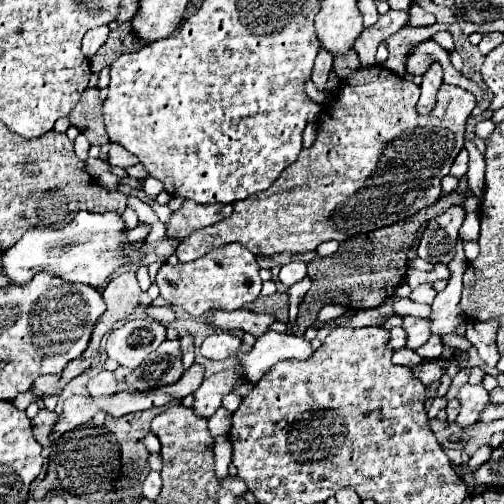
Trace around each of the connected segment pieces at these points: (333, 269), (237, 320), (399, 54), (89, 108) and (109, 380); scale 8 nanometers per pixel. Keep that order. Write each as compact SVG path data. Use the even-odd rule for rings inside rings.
M457 192L442 197L436 204L422 209L418 214L410 216L408 220L400 220L396 224L378 228L368 234L360 234L354 238L344 240L332 256L314 258L308 264L308 276L312 278L312 288L304 296L296 318L296 330L290 326L290 334L302 334L324 304L340 304L348 310L364 310L364 308L378 308L386 298L396 294L396 288L404 282L408 270L408 250L416 238L416 232L423 223L429 222L432 216L440 216L452 205L463 206L464 198Z
M234 310L234 312L210 312L206 318L208 326L220 328L220 330L244 330L254 334L256 338L262 336L268 328L268 324L272 324L272 320L276 320L274 316L268 314L254 314L250 310Z
M432 24L432 26L422 26L422 28L414 28L414 26L404 26L400 28L396 34L388 36L384 40L384 44L388 46L388 68L396 74L402 74L406 72L404 68L404 60L408 56L408 52L420 44L422 40L428 40L432 38L434 32L438 30L446 30L446 24Z
M86 88L82 92L80 102L74 106L74 110L70 112L70 122L72 126L76 126L80 132L102 124L102 102L98 98L98 90L96 88Z
M98 372L90 378L90 382L86 384L86 390L92 398L100 398L100 396L112 396L116 394L116 378L112 372Z

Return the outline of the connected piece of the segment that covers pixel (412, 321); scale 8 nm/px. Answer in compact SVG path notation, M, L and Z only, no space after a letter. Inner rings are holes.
M404 316L402 328L406 330L406 348L410 350L416 350L430 338L430 322L424 318Z

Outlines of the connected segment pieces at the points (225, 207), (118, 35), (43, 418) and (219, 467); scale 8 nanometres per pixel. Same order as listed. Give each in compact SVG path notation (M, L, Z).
M184 200L182 208L172 214L168 222L170 234L178 234L180 238L196 228L204 228L208 224L216 224L222 218L230 216L232 204L196 204L194 200Z
M124 22L118 28L110 30L106 44L90 58L92 72L98 74L102 68L110 66L118 56L122 56L126 52L134 52L134 42L136 42L136 36L130 30L128 22Z
M40 410L38 416L32 420L34 426L34 436L42 446L42 456L48 458L52 452L52 442L50 441L50 434L52 426L56 426L58 422L58 414L56 412L48 412L48 410Z
M216 436L214 438L214 470L218 480L222 482L224 478L228 478L228 466L230 466L230 456L232 456L232 444L228 444L226 436Z

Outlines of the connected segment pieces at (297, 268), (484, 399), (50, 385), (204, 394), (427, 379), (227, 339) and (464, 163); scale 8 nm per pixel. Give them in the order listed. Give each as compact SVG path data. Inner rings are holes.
M290 262L286 266L282 266L280 270L280 282L286 286L292 286L296 282L300 282L306 276L306 264L304 262Z
M464 384L458 392L458 398L462 402L462 410L458 414L456 423L463 429L478 422L480 410L490 402L488 392L484 390L482 384L476 384L476 386Z
M52 374L52 376L40 376L38 380L34 380L30 392L36 394L38 398L42 396L60 396L62 390L60 390L60 380L62 380L62 374Z
M228 370L228 372L220 372L216 376L206 378L200 388L194 392L194 414L202 416L202 418L210 418L218 408L222 398L244 378L238 376L236 370Z
M428 362L428 364L422 366L422 368L414 368L414 374L416 374L416 378L418 378L424 386L428 386L428 384L440 380L442 368L440 368L436 362Z
M220 332L220 334L208 336L200 348L202 348L202 356L206 356L210 360L222 360L222 358L228 358L238 352L240 338L236 338L230 332Z
M462 150L462 152L456 156L456 160L454 160L452 168L450 168L450 176L462 178L462 176L466 174L466 170L468 170L468 152Z

